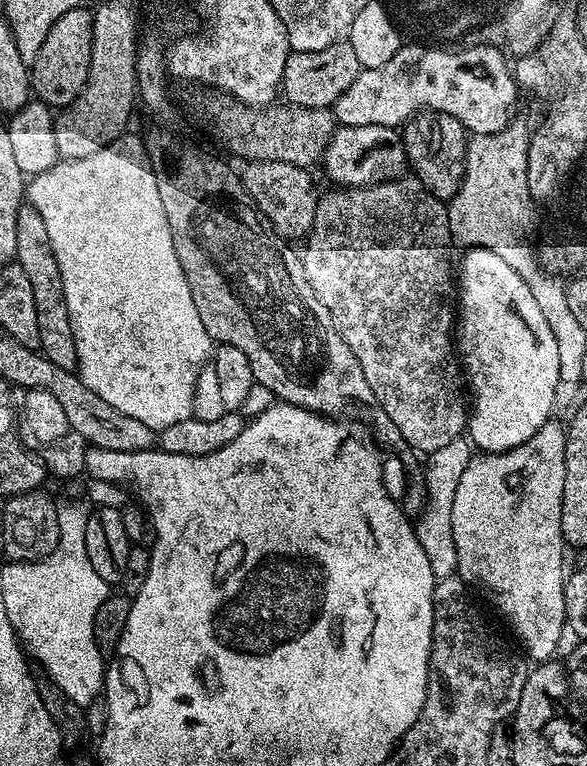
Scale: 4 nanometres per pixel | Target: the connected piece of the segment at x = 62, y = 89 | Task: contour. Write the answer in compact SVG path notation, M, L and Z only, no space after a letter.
M81 6L70 9L46 34L46 40L30 60L30 92L44 104L53 104L56 110L63 109L84 89L88 67L92 57L91 11Z

